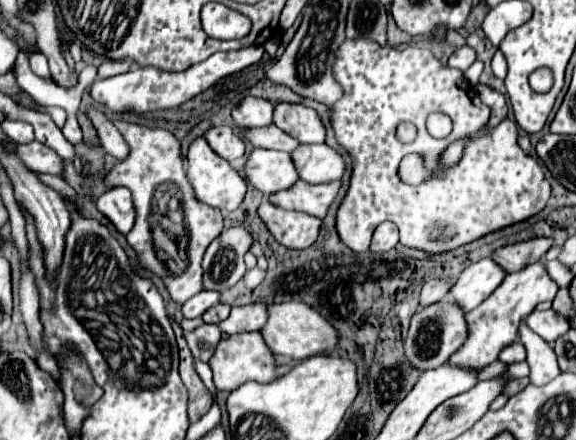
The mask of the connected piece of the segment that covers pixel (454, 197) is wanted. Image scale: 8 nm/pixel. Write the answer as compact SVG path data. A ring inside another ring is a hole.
M360 38L360 40L344 40L342 46L338 48L332 70L334 78L344 88L344 96L330 108L330 124L334 128L338 144L346 148L346 152L352 156L352 174L350 174L350 186L336 214L336 232L350 250L366 252L374 228L384 220L390 220L398 226L400 242L406 248L418 248L428 254L442 254L460 248L464 244L470 244L474 240L480 240L490 232L524 222L544 210L550 198L550 184L538 161L524 154L522 148L516 144L519 131L515 121L507 118L495 128L485 128L490 118L490 108L480 100L473 87L466 84L468 82L462 74L464 70L470 68L470 64L474 64L474 60L476 52L470 46L458 48L450 56L448 60L450 68L440 60L436 60L434 54L422 46L406 46L406 48L378 46L376 42L370 42L370 38ZM432 112L442 112L452 118L454 128L448 134L448 138L436 140L428 134L426 118ZM406 120L412 120L412 124L416 126L416 140L412 144L400 144L396 138L396 126ZM460 138L466 138L464 154L462 160L456 166L452 166L452 170L446 170L442 176L432 176L418 186L408 186L400 182L398 164L406 154L420 154L424 156L424 164L434 168L440 160L440 154L454 140Z

